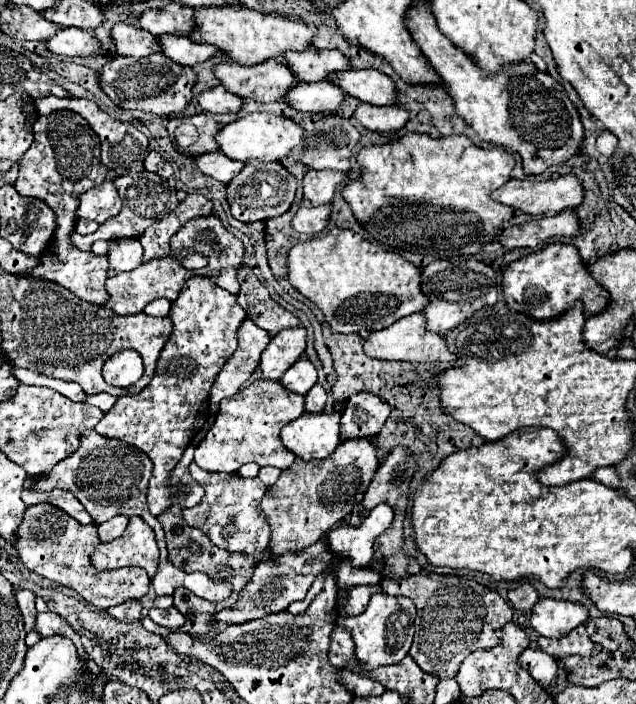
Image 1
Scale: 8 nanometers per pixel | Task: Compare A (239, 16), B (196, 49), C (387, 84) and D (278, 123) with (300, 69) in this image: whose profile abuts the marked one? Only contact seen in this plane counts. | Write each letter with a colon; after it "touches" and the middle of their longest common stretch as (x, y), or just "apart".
A: touches (296, 51)
B: apart
C: touches (340, 72)
D: apart

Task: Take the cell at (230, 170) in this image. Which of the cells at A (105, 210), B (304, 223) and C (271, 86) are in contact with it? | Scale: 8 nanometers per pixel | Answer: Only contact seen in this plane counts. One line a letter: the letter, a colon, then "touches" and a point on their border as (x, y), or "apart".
A: apart
B: apart
C: apart

